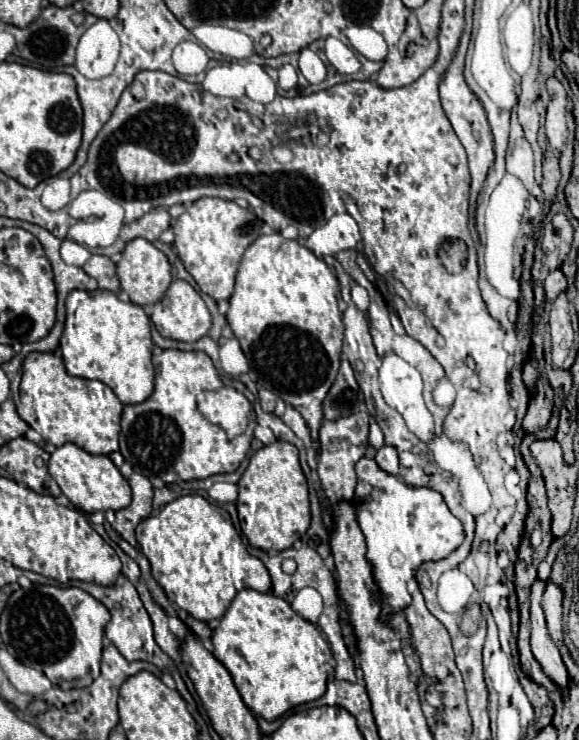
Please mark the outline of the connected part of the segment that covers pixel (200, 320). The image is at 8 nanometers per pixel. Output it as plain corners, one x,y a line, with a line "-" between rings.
175,279
169,285
169,289
165,291
163,299
159,299
153,305
151,321
157,327
157,331
161,333
161,337
169,337
169,339
177,339
177,341
189,341
189,343
205,337
207,331
211,329
211,313
209,313
205,301
193,289
193,285
189,285
187,281
181,281
181,279

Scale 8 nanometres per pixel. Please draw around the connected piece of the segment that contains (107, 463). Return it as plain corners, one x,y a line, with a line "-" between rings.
65,443
63,447
57,447
51,453
49,459
49,473
59,483
63,495
79,509
87,513
95,511
119,511
131,503
131,487
127,479
119,473
119,469
113,465
113,461
105,455
91,455
83,449
79,449
73,443

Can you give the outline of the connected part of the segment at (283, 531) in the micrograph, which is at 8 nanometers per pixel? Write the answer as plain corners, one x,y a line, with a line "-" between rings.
275,441
259,449
245,473
239,479
239,499
237,511
241,521
241,531
249,539
251,547
263,551
283,551
289,549
311,523
309,489
307,479
299,465
297,447
285,441

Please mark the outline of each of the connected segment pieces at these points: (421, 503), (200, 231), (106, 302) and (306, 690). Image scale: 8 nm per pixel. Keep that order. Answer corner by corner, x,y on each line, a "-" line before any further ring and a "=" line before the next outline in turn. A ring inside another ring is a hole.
367,457
357,461
355,471
357,489
353,507
367,539
367,559
373,565
373,575
381,589
381,619
387,619
393,613
401,613
411,603
407,581
415,575
417,567
425,561
443,559
461,545
463,525
447,509
437,491
425,487
413,489
405,485
401,477
381,471
379,465
-
399,562
401,564
397,564
=
205,197
187,205
187,209
175,219
171,225
175,233
173,249
183,261
185,269
197,281
199,289
211,295
215,301
229,299
235,285
235,273
241,261
241,255
249,247
249,225
251,225
251,243
259,237
261,219
249,211
239,207
235,201
=
71,291
67,297
67,321
61,335
61,351
69,375
99,379
109,385
123,405
143,403
153,393
151,321
143,307
121,301
115,293
=
243,589
213,631
213,655
229,669
253,715
275,721
289,709
319,699
327,689
332,653
327,639
273,593

